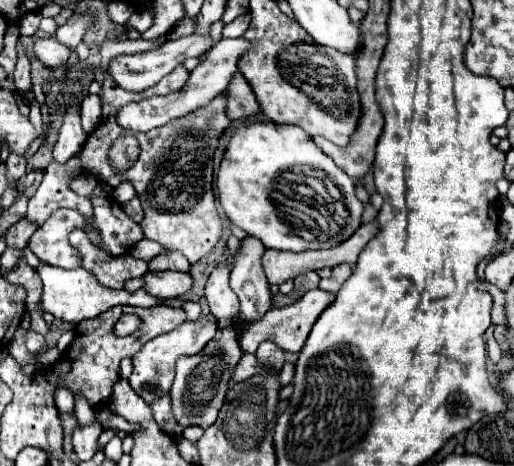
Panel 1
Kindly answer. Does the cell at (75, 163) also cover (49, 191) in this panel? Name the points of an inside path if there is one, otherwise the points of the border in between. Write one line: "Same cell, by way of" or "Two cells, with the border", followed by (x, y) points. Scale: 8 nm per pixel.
Same cell, by way of (63, 177)

